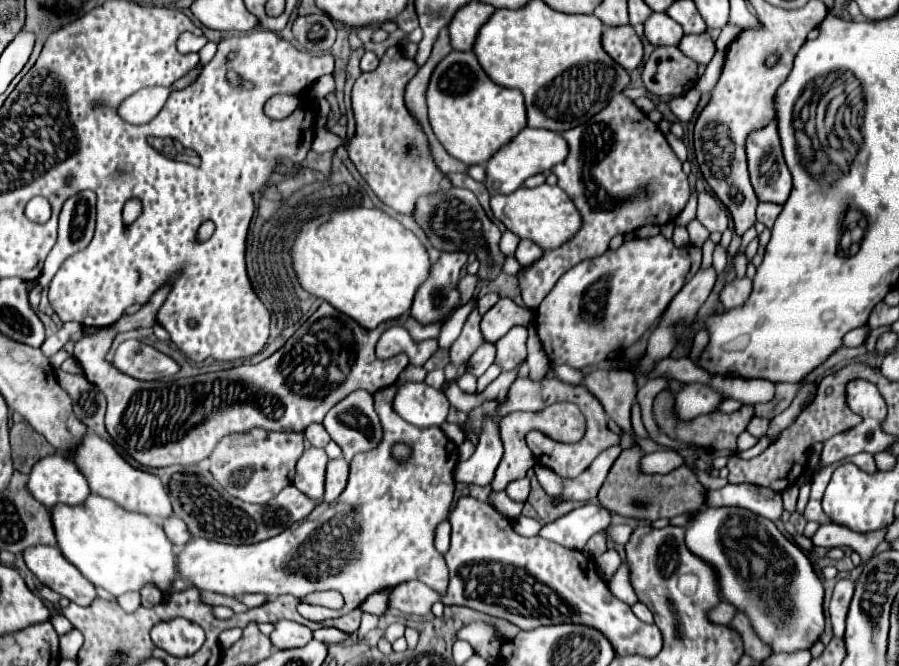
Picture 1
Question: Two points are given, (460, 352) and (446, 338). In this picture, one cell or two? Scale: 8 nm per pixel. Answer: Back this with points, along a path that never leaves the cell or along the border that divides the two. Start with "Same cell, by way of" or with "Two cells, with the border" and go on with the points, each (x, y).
Two cells, with the border (449, 350), (451, 348), (451, 345), (459, 338), (463, 325), (465, 324), (467, 317), (472, 313), (474, 307)

